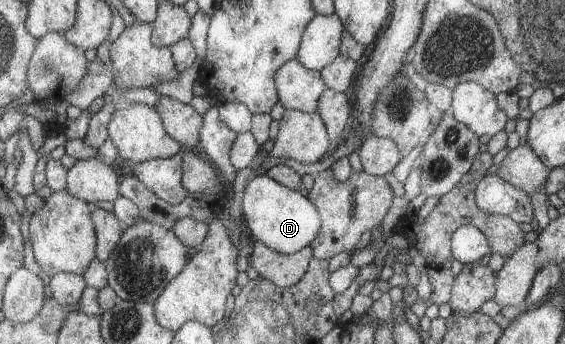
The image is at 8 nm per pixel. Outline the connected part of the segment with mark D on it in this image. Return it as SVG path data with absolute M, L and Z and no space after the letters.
M266 174L252 178L245 187L242 215L248 239L265 243L283 254L293 254L310 245L323 225L322 214L313 201L308 201L301 192L278 183Z

